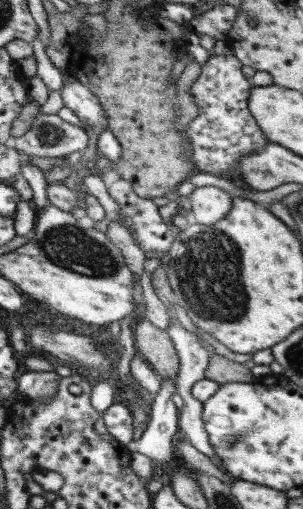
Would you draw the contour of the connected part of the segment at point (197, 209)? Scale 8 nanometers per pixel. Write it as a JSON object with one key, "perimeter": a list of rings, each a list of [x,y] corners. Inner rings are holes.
{"perimeter":[[[215,186],[197,187],[188,198],[192,221],[202,225],[215,224],[233,210],[233,195]]]}

